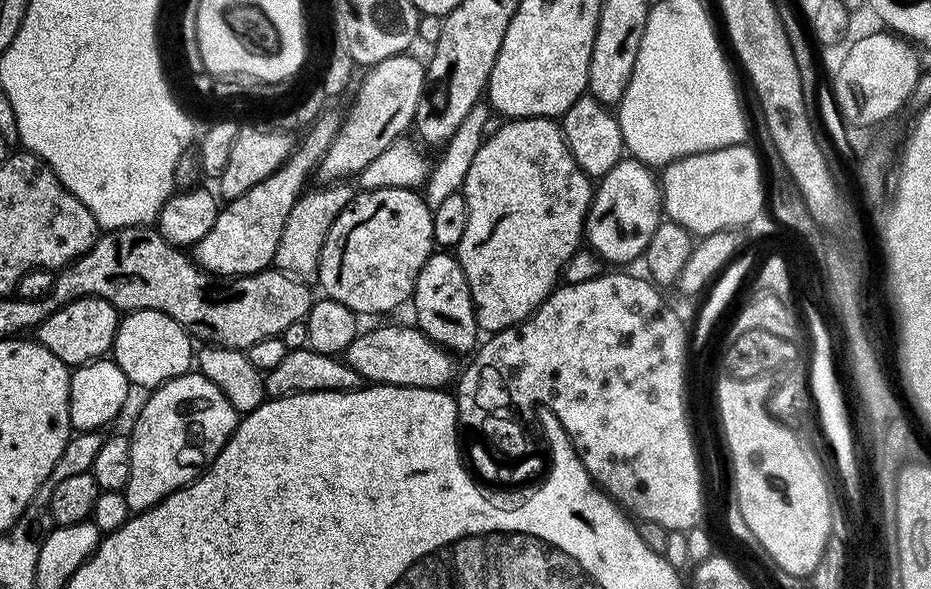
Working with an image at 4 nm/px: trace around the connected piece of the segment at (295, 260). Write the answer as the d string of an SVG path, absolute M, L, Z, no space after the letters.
M334 182L311 192L305 191L300 199L294 202L294 210L290 210L290 218L286 218L286 226L282 226L282 238L278 238L278 250L274 261L281 272L297 278L315 277L319 271L320 254L325 244L326 234L338 214L351 202L354 190L347 183Z

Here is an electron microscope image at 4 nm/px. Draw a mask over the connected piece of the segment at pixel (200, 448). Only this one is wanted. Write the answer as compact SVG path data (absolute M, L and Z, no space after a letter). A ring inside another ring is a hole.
M189 370L183 376L168 380L151 393L140 408L136 425L130 431L130 478L124 487L124 501L129 513L145 512L165 500L179 488L192 483L212 459L226 446L238 423L238 413L230 406L230 398L210 382L199 370Z

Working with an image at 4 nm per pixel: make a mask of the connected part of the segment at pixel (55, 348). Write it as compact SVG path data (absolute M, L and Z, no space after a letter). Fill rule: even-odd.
M84 296L50 314L35 329L34 336L42 347L48 348L50 354L57 356L63 364L79 366L107 357L111 353L121 319L118 309L101 296Z

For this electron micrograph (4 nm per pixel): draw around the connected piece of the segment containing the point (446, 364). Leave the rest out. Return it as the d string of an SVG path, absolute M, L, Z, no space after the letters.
M384 324L381 328L361 331L342 354L343 359L360 375L361 381L372 384L393 384L398 387L443 389L457 375L453 353L436 344L415 326Z

